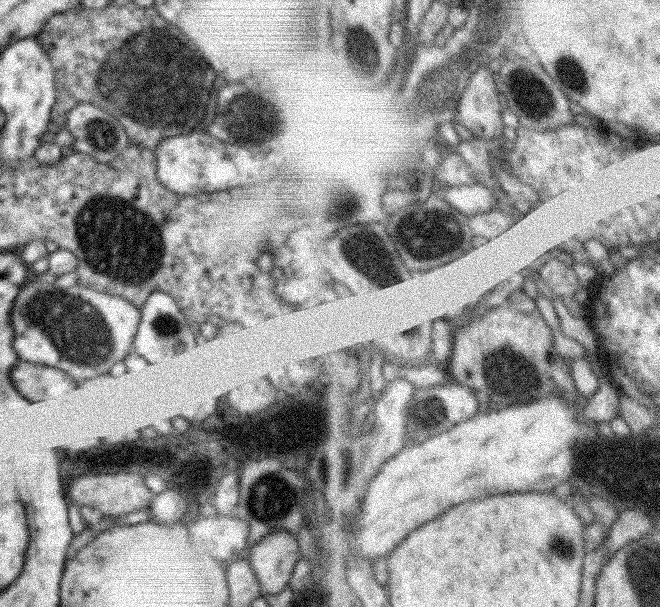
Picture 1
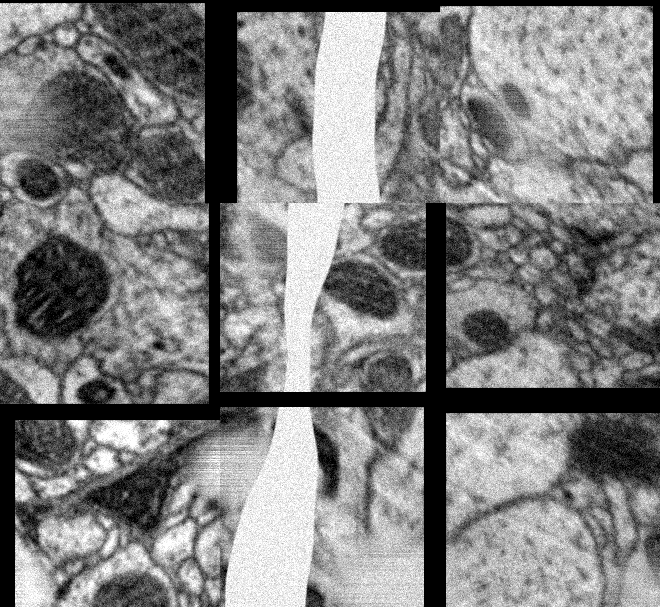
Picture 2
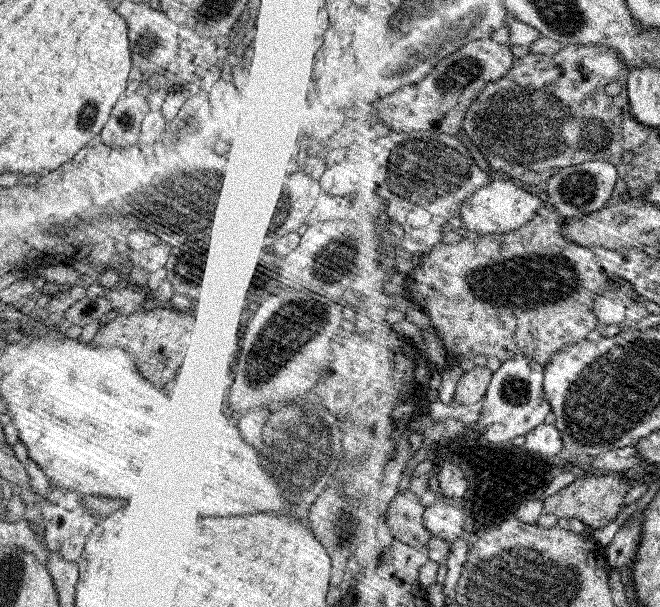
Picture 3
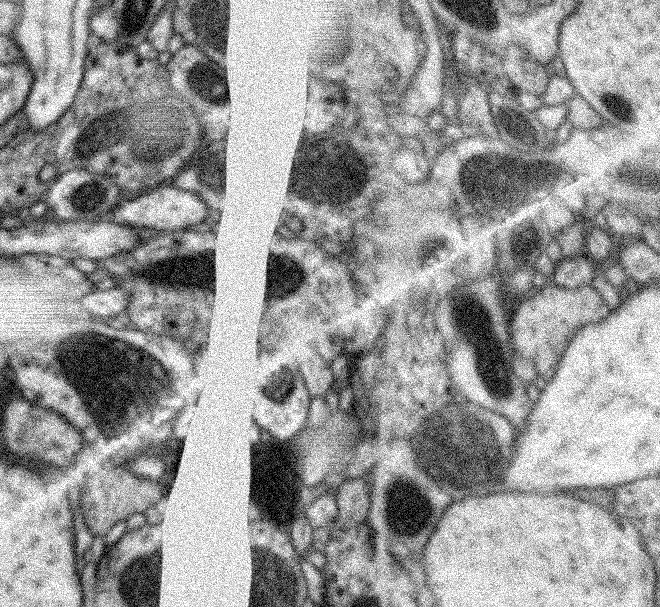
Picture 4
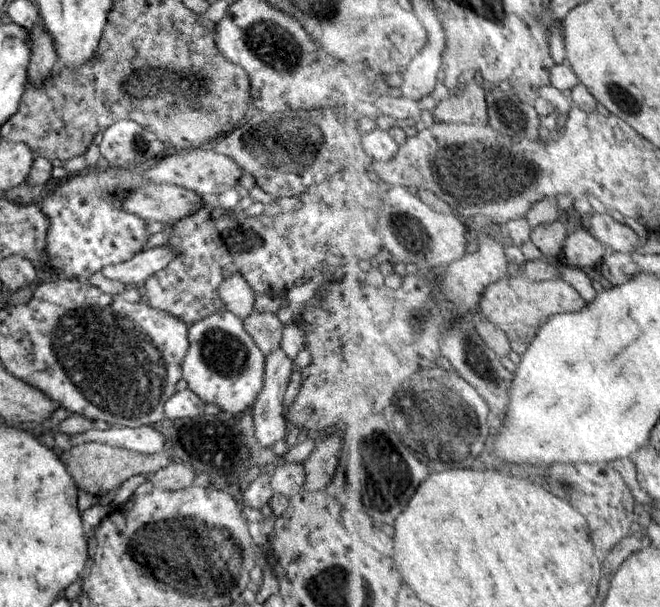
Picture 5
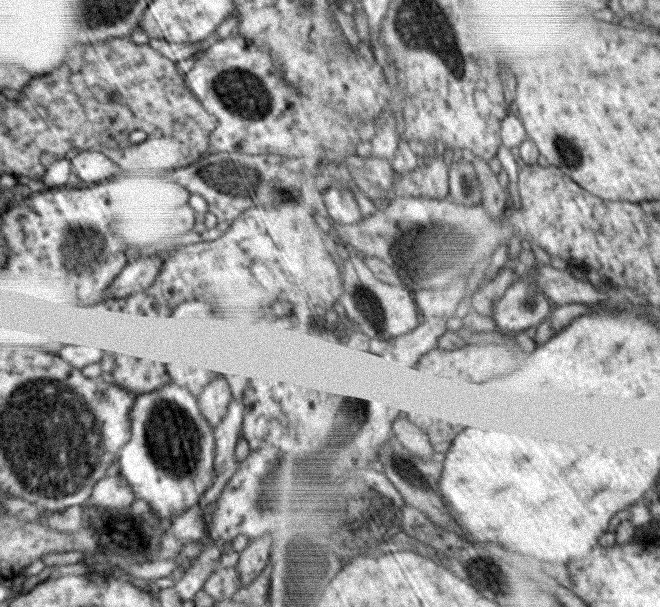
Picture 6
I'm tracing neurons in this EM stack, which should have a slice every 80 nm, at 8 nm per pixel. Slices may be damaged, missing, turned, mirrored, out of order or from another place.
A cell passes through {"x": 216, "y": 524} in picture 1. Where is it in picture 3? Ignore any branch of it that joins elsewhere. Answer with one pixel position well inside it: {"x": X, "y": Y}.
{"x": 443, "y": 520}

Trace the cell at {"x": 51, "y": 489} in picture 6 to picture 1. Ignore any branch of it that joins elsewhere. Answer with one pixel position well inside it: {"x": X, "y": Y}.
{"x": 83, "y": 330}

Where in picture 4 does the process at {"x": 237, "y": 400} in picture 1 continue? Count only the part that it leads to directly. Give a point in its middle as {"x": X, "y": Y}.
{"x": 317, "y": 377}

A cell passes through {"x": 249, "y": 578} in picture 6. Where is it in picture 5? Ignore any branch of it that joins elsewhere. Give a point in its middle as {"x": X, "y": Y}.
{"x": 319, "y": 468}

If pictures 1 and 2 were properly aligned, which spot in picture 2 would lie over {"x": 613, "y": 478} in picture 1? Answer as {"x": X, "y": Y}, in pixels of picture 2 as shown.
{"x": 598, "y": 459}

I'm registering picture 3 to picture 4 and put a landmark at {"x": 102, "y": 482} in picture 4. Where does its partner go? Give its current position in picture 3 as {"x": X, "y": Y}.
{"x": 621, "y": 486}

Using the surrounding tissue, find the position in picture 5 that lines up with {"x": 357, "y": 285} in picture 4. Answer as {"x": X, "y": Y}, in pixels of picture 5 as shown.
{"x": 313, "y": 244}

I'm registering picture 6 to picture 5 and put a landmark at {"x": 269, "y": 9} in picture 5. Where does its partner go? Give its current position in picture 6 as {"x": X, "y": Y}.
{"x": 240, "y": 60}

